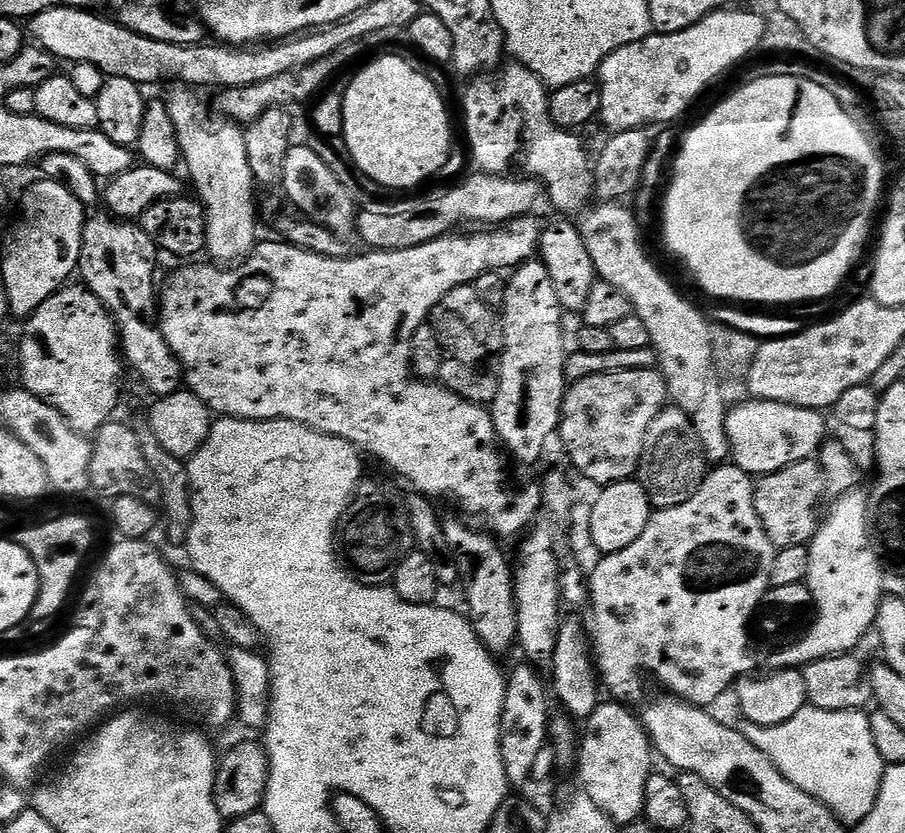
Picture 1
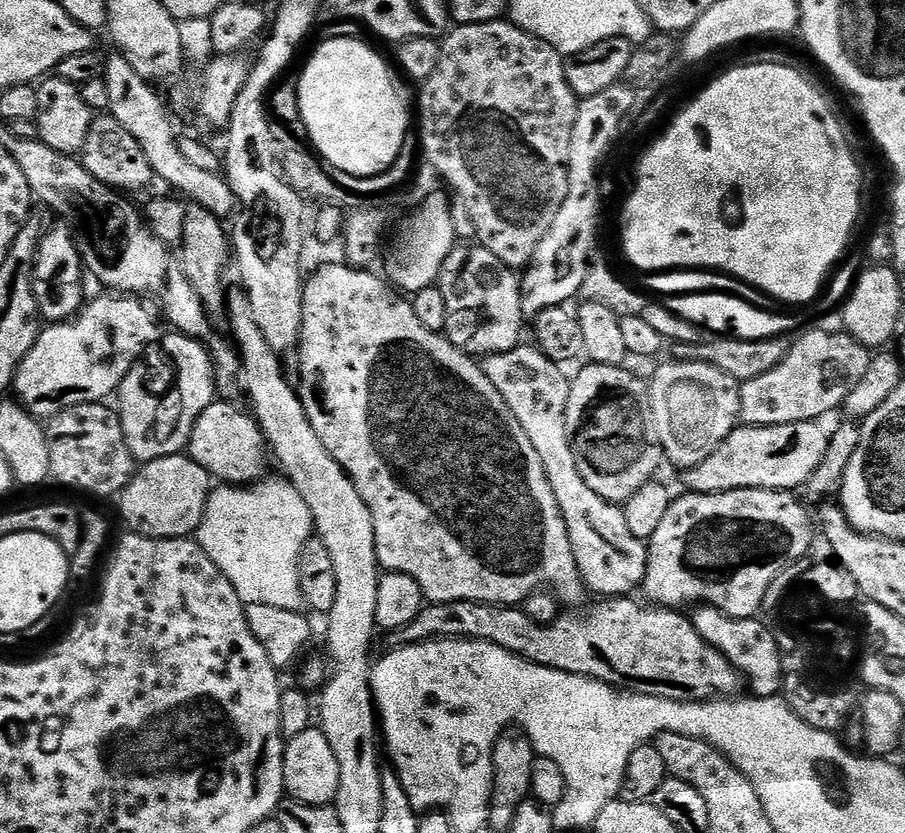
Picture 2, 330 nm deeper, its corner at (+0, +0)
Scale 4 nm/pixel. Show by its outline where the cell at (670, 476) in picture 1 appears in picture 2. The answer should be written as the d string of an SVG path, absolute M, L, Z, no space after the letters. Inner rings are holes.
M667 362L652 372L652 381L647 381L648 412L655 439L665 461L679 470L706 462L740 420L741 381L722 374L709 364L699 362Z

